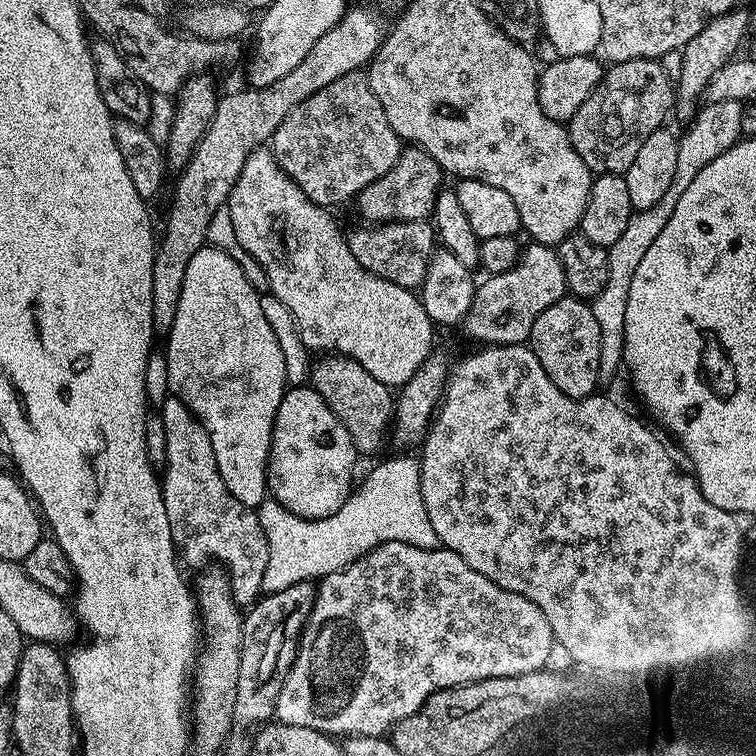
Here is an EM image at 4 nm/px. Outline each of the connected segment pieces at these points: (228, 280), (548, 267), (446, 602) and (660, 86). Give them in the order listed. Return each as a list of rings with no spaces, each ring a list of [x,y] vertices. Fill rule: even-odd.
[[[211,246],[200,248],[198,254],[190,258],[190,266],[186,266],[186,279],[182,281],[182,298],[178,298],[178,314],[174,314],[174,326],[166,333],[166,340],[168,340],[166,357],[169,366],[168,391],[199,418],[206,434],[210,434],[210,446],[214,446],[214,462],[218,462],[218,474],[222,474],[222,482],[226,482],[226,490],[230,490],[230,494],[234,494],[234,498],[238,498],[242,506],[253,510],[259,508],[260,503],[269,495],[268,455],[274,430],[274,418],[280,413],[280,403],[288,384],[282,346],[278,344],[278,339],[275,338],[274,331],[266,320],[266,314],[262,312],[260,295],[261,293],[246,278],[246,274],[242,274],[242,266],[238,266],[238,262],[229,252]]]
[[[529,243],[516,257],[516,263],[507,268],[502,274],[489,275],[488,280],[481,279],[476,286],[474,302],[470,302],[470,310],[464,316],[462,329],[472,340],[480,340],[483,345],[490,344],[523,344],[531,337],[534,318],[546,310],[546,306],[554,306],[566,294],[568,283],[562,270],[559,251],[547,244]]]
[[[386,542],[380,544],[377,548],[372,548],[365,554],[359,556],[352,564],[347,564],[342,570],[331,572],[329,576],[323,577],[319,581],[316,589],[316,601],[312,607],[310,618],[306,622],[304,632],[300,636],[300,646],[296,649],[296,661],[290,666],[290,670],[286,674],[286,678],[282,682],[282,690],[276,699],[276,711],[274,713],[275,719],[282,724],[289,724],[290,726],[306,726],[310,730],[318,730],[319,732],[327,732],[333,738],[347,738],[350,736],[384,736],[391,733],[393,728],[400,720],[406,718],[408,715],[414,714],[424,702],[426,702],[432,692],[438,691],[440,688],[458,687],[460,684],[477,683],[484,679],[502,678],[503,676],[512,676],[522,674],[530,674],[531,672],[539,672],[545,667],[544,664],[548,660],[548,655],[554,649],[554,641],[552,639],[552,631],[550,630],[550,622],[546,622],[546,614],[542,614],[542,610],[538,606],[534,606],[534,602],[530,602],[530,598],[526,598],[522,594],[514,594],[510,589],[498,586],[494,582],[490,582],[490,578],[486,578],[482,574],[478,574],[478,570],[474,570],[474,566],[470,566],[466,562],[462,562],[462,558],[458,558],[458,554],[454,554],[448,548],[437,546],[435,548],[419,548],[418,546],[410,546],[406,542]]]
[[[631,60],[621,64],[611,65],[600,79],[600,85],[578,106],[578,110],[567,121],[568,137],[578,150],[578,158],[586,162],[586,166],[593,174],[614,174],[624,176],[637,157],[644,139],[662,128],[663,122],[674,108],[674,80],[668,77],[668,72],[663,68],[660,60]]]

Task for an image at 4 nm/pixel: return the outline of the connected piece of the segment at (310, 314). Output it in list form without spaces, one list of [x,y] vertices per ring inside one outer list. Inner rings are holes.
[[[271,147],[256,148],[250,154],[250,158],[246,158],[246,166],[242,166],[242,174],[238,174],[238,182],[230,194],[226,207],[230,214],[230,222],[234,222],[234,234],[238,234],[238,242],[242,246],[242,250],[247,255],[254,257],[262,266],[262,270],[266,270],[270,292],[276,295],[293,314],[302,342],[309,350],[316,354],[348,356],[354,362],[358,362],[358,366],[362,366],[362,370],[370,370],[370,374],[374,374],[374,378],[378,378],[378,382],[388,385],[393,390],[403,388],[406,382],[410,382],[410,378],[414,378],[416,371],[419,370],[434,351],[434,345],[432,345],[434,325],[430,314],[426,314],[419,295],[411,288],[403,288],[386,278],[376,276],[373,272],[367,272],[358,262],[358,258],[354,258],[345,233],[340,233],[340,228],[336,225],[335,218],[328,213],[331,211],[325,205],[315,204],[313,200],[306,198],[306,194],[302,194],[300,187],[284,173],[282,166],[278,166],[276,155],[272,153]]]

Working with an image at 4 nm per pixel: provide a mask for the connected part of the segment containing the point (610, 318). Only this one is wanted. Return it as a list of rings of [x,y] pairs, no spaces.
[[[727,100],[726,102],[714,102],[713,104],[704,104],[692,117],[688,128],[684,133],[679,133],[677,139],[677,161],[674,167],[674,176],[670,181],[670,186],[662,198],[655,202],[654,206],[649,209],[633,211],[630,222],[626,222],[626,230],[622,230],[622,238],[618,238],[618,242],[610,245],[608,250],[608,273],[606,274],[606,284],[602,286],[602,290],[597,296],[592,297],[590,303],[594,310],[594,319],[598,321],[600,327],[600,379],[607,382],[616,376],[616,371],[621,371],[622,361],[624,359],[624,323],[626,322],[626,298],[630,298],[630,282],[634,279],[634,270],[638,270],[638,265],[642,263],[642,258],[646,255],[646,250],[650,250],[650,245],[654,243],[654,238],[658,238],[658,234],[662,234],[662,226],[666,226],[666,222],[670,222],[670,214],[674,214],[674,206],[678,206],[678,198],[682,198],[682,194],[686,190],[686,186],[690,186],[690,182],[694,182],[694,178],[698,178],[698,170],[702,170],[702,166],[710,166],[710,162],[714,162],[714,158],[718,158],[718,154],[722,154],[726,150],[730,150],[736,145],[737,140],[742,136],[742,114],[744,109],[741,101]]]

